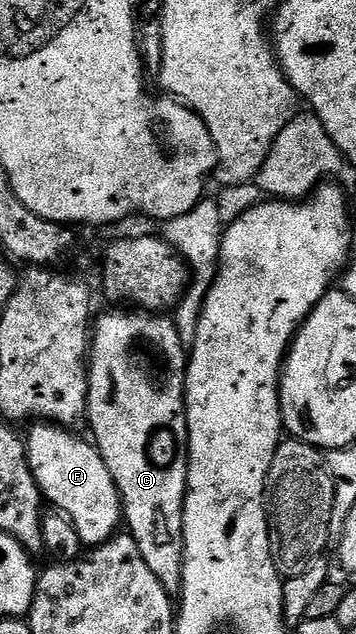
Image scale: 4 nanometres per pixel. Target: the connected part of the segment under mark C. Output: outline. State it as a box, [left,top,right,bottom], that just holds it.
[87,309,189,593]

